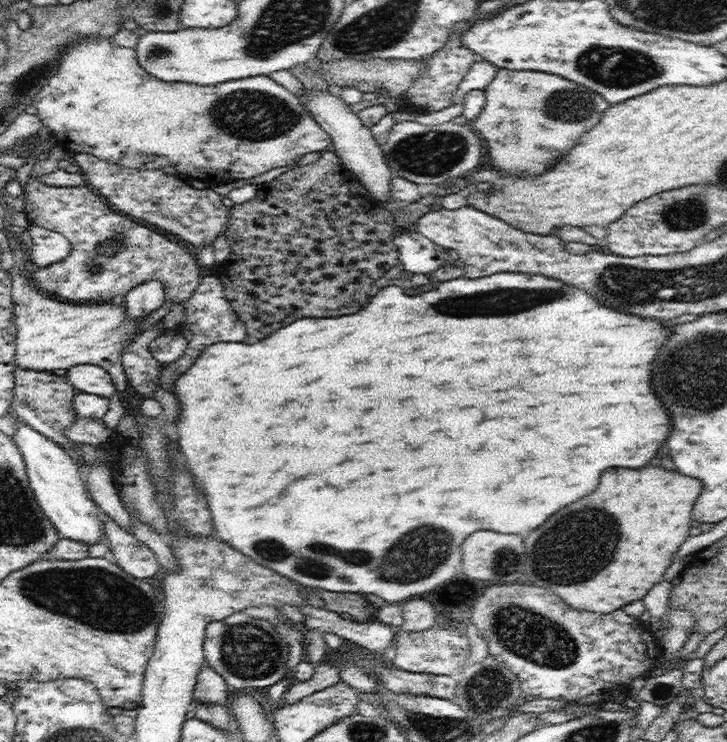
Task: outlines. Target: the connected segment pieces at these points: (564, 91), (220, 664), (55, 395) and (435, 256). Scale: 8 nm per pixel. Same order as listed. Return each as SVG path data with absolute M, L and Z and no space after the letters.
M499 69L496 77L485 88L485 105L480 114L470 123L478 134L482 135L486 146L488 146L488 156L491 165L496 170L514 174L514 176L536 176L546 170L550 170L574 144L578 144L580 134L598 124L600 116L604 110L612 106L606 99L588 90L590 98L584 100L574 100L576 94L584 94L582 90L586 87L576 86L574 82L541 71L512 71L508 69Z
M237 612L225 619L212 621L205 628L203 653L206 666L213 668L229 689L266 690L288 676L288 640L270 621Z
M16 367L13 372L15 378L15 395L12 408L18 420L28 424L38 433L46 436L50 441L56 442L60 448L65 449L80 464L78 444L70 442L64 431L72 427L79 420L74 412L73 398L78 392L74 385L64 375L59 376L48 371L37 371Z
M418 230L402 231L395 234L393 243L399 252L399 262L410 274L428 274L446 264L451 252L443 246L432 242Z

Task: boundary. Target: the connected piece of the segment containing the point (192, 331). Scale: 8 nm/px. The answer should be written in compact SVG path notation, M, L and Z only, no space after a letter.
M216 274L202 278L194 294L182 304L186 309L186 320L181 324L179 331L186 334L188 344L184 354L178 360L163 365L159 380L159 386L170 392L173 392L178 377L187 372L207 346L216 344L216 342L242 342L249 338L243 320L236 314L230 301L225 297L224 287Z

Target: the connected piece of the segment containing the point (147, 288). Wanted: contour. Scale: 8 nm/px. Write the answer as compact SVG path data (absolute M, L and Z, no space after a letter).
M158 279L138 284L125 294L127 319L137 321L140 317L148 316L165 303L167 290Z

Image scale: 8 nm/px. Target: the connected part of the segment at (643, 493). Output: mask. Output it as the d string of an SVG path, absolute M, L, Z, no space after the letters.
M646 466L640 470L640 474L638 470L628 468L608 468L606 472L602 472L596 492L558 510L554 516L550 516L546 524L536 528L526 538L526 574L530 576L525 579L526 582L530 580L532 585L555 592L564 603L579 611L606 614L622 609L635 600L641 603L650 588L662 580L666 568L672 564L674 552L678 552L680 544L688 538L692 508L700 492L700 480L694 480L692 476L682 476L672 470L664 470L660 466Z

